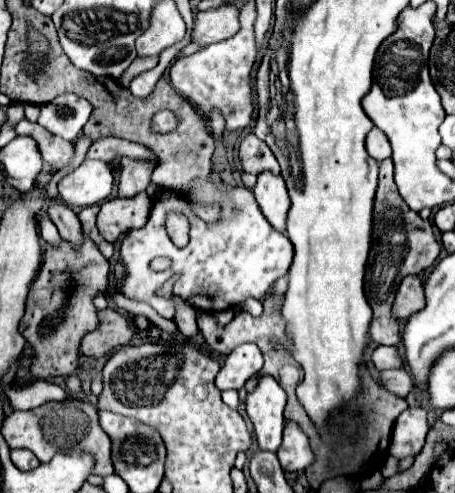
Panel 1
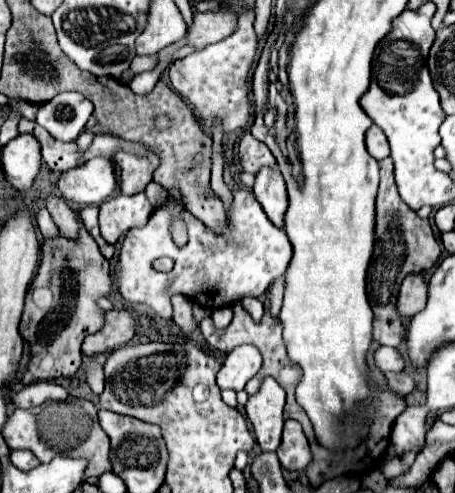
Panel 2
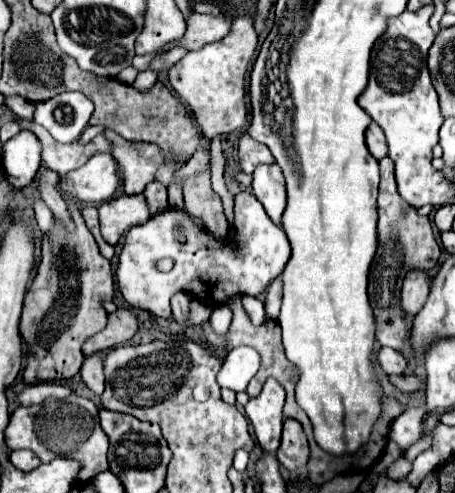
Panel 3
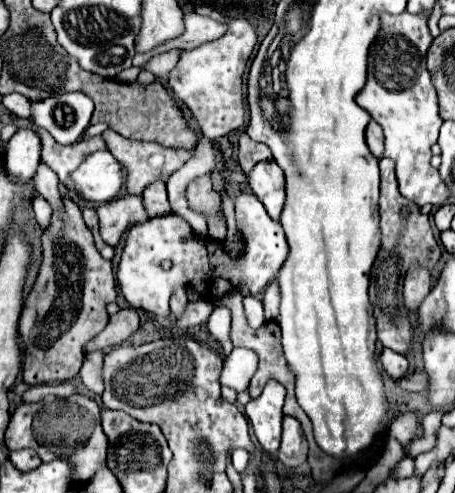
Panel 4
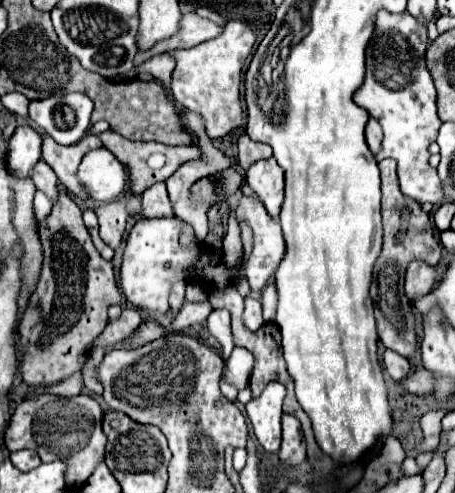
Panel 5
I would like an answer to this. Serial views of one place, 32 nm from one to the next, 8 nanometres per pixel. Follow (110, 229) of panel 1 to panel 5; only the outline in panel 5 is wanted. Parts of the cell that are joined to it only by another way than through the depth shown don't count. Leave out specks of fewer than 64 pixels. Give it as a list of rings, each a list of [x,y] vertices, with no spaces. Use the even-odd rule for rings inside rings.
[[[128,196],[124,200],[116,200],[116,202],[94,204],[94,212],[100,220],[100,238],[114,250],[122,242],[128,218],[136,218],[136,220],[144,218],[142,206],[140,206],[140,196]]]

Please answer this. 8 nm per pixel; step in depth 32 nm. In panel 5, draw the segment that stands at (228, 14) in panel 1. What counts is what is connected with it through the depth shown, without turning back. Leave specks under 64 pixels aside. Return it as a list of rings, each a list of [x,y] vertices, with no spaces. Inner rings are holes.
[[[184,14],[182,16],[182,28],[176,36],[158,42],[152,52],[154,54],[162,54],[162,52],[170,52],[170,50],[178,50],[178,48],[194,48],[196,44],[202,44],[206,40],[216,38],[224,28],[214,24],[208,18],[202,18],[198,14]]]

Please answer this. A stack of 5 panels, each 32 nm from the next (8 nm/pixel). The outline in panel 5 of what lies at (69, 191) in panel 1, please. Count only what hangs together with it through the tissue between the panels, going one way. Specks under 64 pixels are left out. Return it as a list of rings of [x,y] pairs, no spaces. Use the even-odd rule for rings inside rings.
[[[98,148],[84,156],[76,178],[96,202],[116,200],[126,186],[126,170],[110,150]]]

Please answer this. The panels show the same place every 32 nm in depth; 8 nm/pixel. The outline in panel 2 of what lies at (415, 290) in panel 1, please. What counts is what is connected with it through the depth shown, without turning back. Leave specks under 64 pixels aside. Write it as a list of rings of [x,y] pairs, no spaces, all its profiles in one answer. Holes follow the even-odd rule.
[[[408,274],[400,286],[396,308],[400,316],[410,318],[426,304],[426,280],[422,274]]]

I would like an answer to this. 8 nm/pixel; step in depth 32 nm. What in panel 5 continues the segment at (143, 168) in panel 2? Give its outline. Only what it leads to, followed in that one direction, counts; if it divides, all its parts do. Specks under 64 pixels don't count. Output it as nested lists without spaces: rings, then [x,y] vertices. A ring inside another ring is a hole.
[[[114,130],[102,132],[100,138],[102,138],[104,146],[128,168],[128,184],[130,184],[132,194],[142,194],[148,186],[172,176],[184,162],[200,156],[200,150],[196,146],[188,148],[188,146],[166,146],[160,142],[132,142],[132,140],[126,140],[124,136],[116,134]]]

